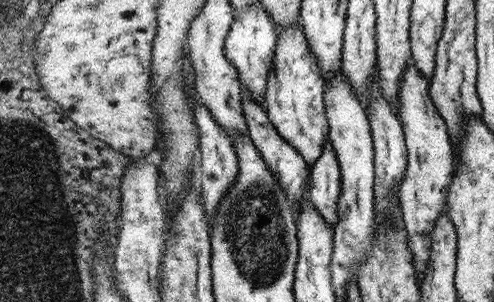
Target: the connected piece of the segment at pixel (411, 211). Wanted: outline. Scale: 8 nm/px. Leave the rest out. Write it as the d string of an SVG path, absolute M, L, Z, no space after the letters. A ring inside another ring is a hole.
M410 62L407 71L403 74L403 86L399 92L398 118L401 122L405 143L407 148L406 175L400 183L399 191L396 196L399 199L400 218L405 222L410 239L410 251L414 256L414 267L417 275L417 284L424 278L427 266L431 258L432 232L435 229L436 220L439 219L441 212L446 208L448 188L451 187L452 176L455 171L454 148L451 144L450 132L447 123L438 111L436 104L430 95L430 80L423 76L422 71L416 62Z

